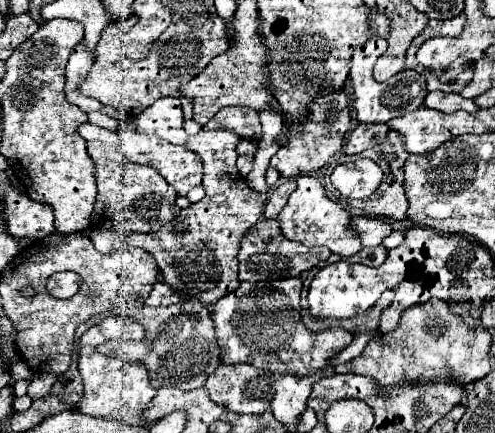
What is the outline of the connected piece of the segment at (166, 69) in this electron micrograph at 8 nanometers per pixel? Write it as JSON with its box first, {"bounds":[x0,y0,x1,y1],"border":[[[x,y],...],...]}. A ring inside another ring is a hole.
{"bounds":[78,21,216,119],"border":[[[112,21],[104,27],[102,37],[94,51],[94,65],[78,87],[80,93],[98,99],[104,105],[112,105],[124,115],[138,115],[160,97],[182,97],[184,119],[192,119],[194,113],[192,113],[191,102],[180,94],[180,86],[194,79],[216,55],[178,55],[176,47],[156,47],[154,43],[148,57],[134,61],[124,57],[120,47],[112,45],[112,43],[122,43],[124,33],[126,33],[124,21]]]}

